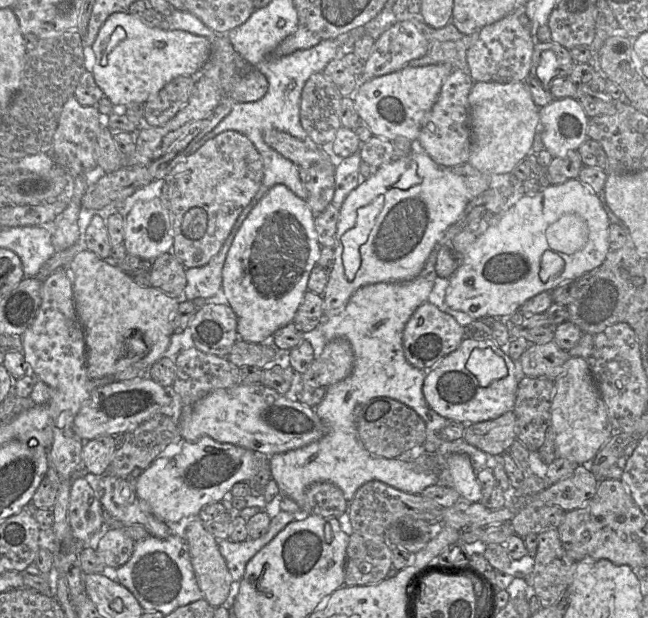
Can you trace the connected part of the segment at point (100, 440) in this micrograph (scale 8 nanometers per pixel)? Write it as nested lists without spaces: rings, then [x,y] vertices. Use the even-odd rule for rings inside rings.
[[[98,436],[84,441],[81,460],[89,474],[100,477],[106,473],[116,450],[113,436]]]

